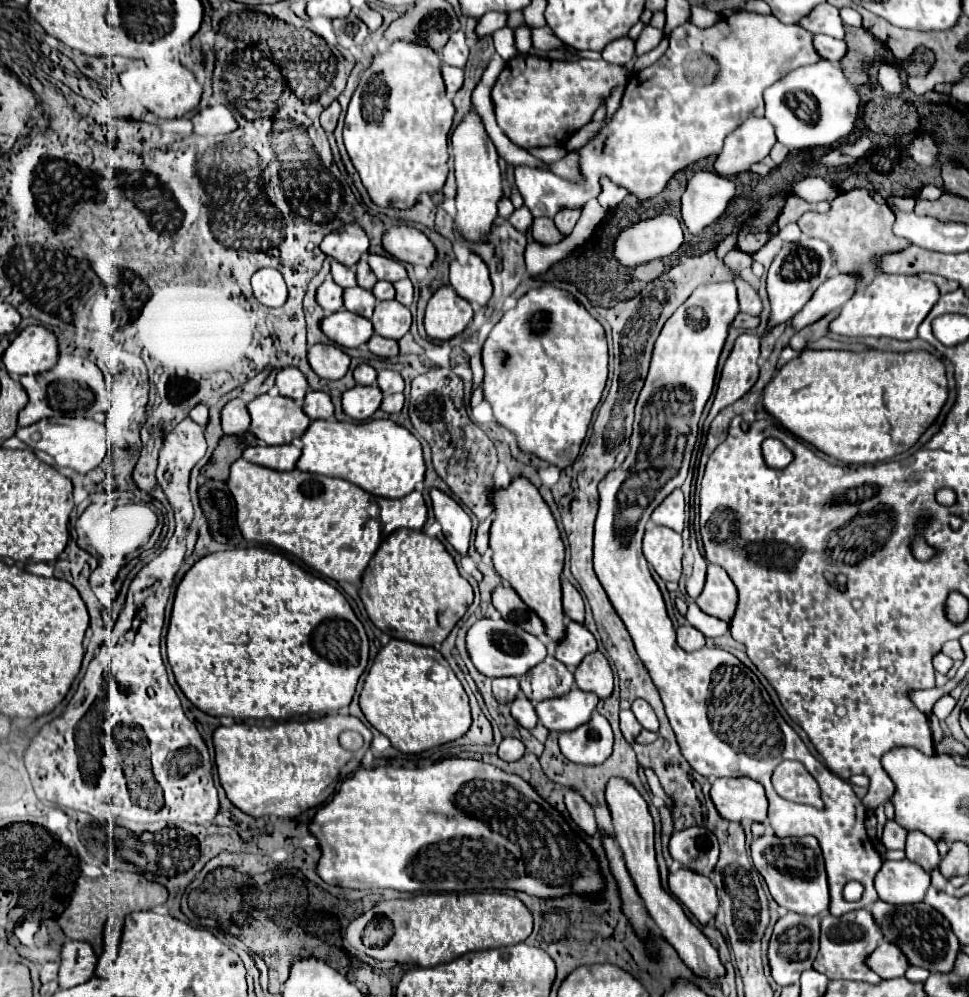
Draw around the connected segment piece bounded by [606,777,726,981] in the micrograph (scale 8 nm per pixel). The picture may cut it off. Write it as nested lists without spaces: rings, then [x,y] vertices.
[[[612,777],[608,781],[606,803],[608,803],[610,815],[612,815],[614,835],[618,837],[618,845],[624,853],[624,861],[630,871],[630,877],[634,879],[636,889],[644,901],[650,917],[654,919],[658,931],[678,951],[684,965],[688,969],[692,969],[694,975],[706,977],[712,981],[720,979],[726,973],[726,969],[718,957],[716,947],[712,947],[708,937],[684,915],[680,903],[676,899],[672,899],[660,885],[660,875],[658,875],[658,865],[656,865],[656,855],[654,855],[654,821],[648,811],[648,803],[638,793],[638,789],[624,777]]]

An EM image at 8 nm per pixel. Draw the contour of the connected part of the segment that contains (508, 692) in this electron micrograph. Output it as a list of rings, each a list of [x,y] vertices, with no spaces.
[[[496,677],[492,679],[492,689],[494,689],[494,697],[506,705],[514,701],[514,697],[520,693],[520,685],[516,677]]]

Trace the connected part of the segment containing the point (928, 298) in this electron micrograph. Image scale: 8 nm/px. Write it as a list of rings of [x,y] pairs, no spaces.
[[[876,275],[874,281],[860,289],[840,311],[840,315],[830,323],[830,333],[846,337],[890,337],[900,341],[910,341],[918,337],[918,325],[926,319],[940,291],[934,283],[922,281],[914,275]]]

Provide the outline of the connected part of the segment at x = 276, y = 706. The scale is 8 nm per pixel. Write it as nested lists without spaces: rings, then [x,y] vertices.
[[[262,547],[210,553],[202,559],[198,559],[190,567],[190,571],[184,575],[184,579],[180,581],[180,585],[176,589],[174,609],[172,609],[168,635],[166,635],[166,645],[168,645],[168,661],[170,661],[170,667],[174,671],[178,687],[200,711],[204,711],[212,717],[228,715],[234,719],[248,719],[248,717],[254,717],[254,719],[262,719],[262,717],[290,719],[296,713],[336,711],[340,707],[350,705],[354,691],[356,691],[356,683],[368,665],[368,637],[366,637],[362,623],[354,615],[350,603],[346,601],[346,597],[336,587],[326,583],[324,579],[310,575],[300,565],[288,561],[284,555],[272,553],[272,551],[262,549]]]

